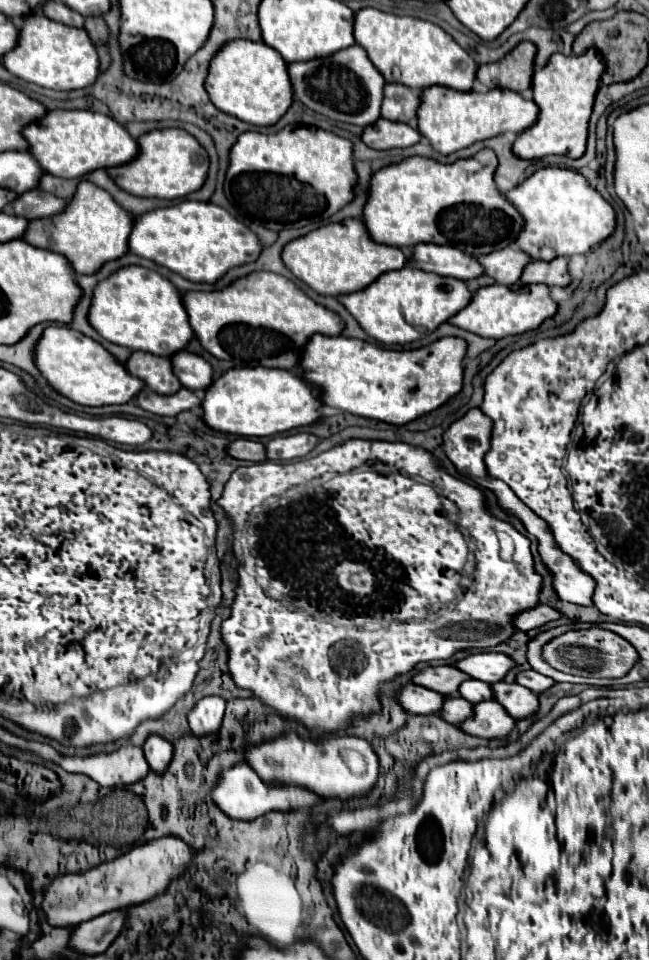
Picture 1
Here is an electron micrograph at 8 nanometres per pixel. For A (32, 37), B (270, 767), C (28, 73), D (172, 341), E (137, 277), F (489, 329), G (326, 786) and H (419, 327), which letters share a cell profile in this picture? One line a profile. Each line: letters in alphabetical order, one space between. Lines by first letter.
A C
B G
D E
F
H

